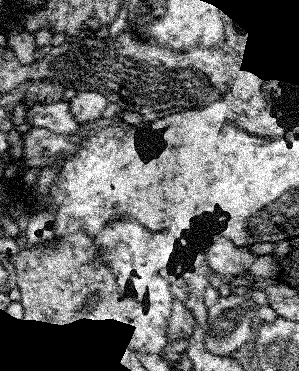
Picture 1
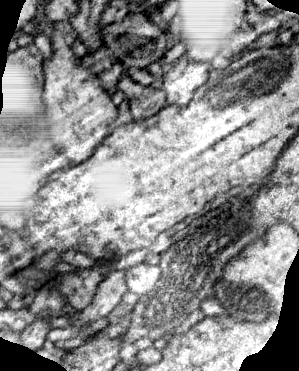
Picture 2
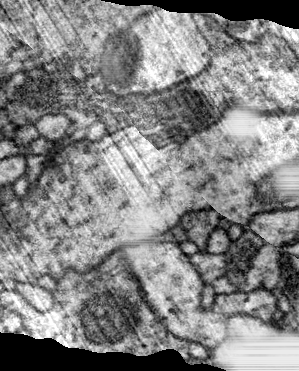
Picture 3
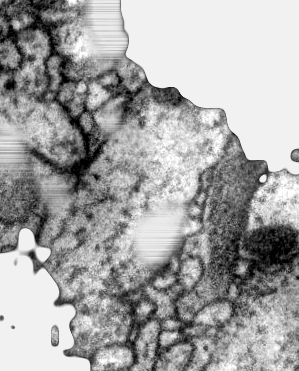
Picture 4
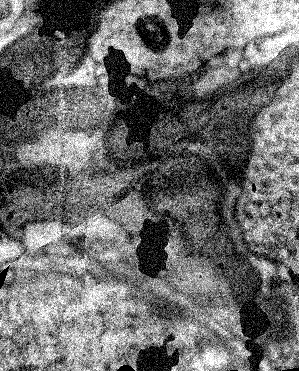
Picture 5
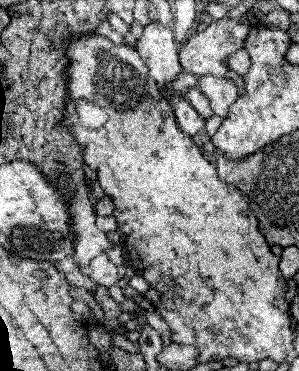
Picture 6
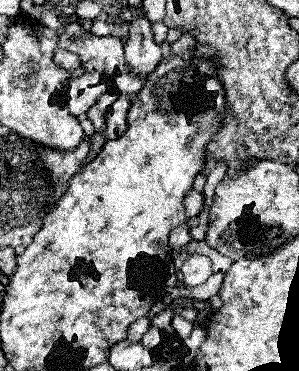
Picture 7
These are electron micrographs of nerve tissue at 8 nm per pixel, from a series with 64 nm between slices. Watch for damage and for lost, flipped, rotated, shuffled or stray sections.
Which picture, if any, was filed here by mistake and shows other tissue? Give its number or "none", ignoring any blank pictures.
5

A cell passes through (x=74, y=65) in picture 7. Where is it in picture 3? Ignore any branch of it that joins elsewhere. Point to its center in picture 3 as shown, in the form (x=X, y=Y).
(x=222, y=285)

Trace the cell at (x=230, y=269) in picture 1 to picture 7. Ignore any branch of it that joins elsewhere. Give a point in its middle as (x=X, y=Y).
(x=143, y=56)

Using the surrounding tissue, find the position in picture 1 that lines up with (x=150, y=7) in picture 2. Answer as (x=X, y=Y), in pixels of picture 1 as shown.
(x=265, y=335)

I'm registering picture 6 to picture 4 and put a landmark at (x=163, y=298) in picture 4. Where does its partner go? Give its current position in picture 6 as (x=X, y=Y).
(x=135, y=298)

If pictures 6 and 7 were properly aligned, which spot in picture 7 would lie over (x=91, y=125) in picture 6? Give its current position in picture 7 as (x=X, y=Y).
(x=207, y=125)

